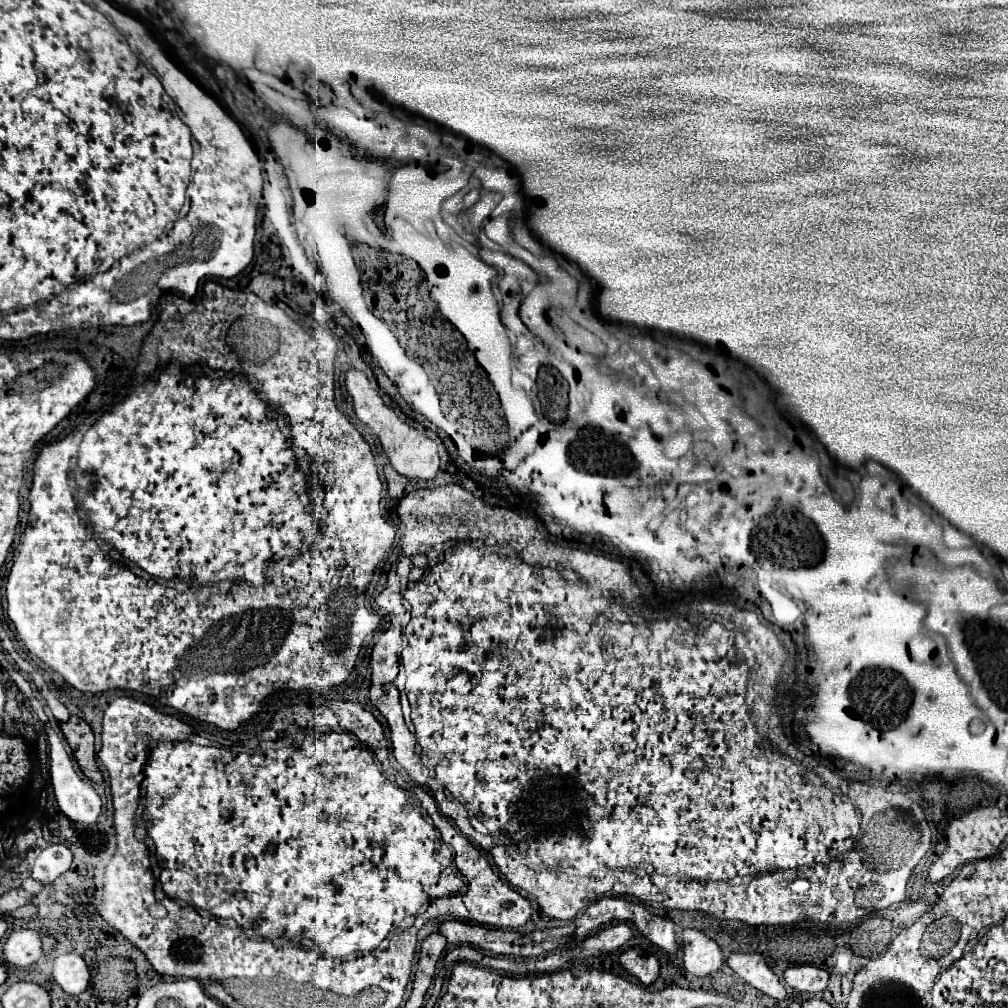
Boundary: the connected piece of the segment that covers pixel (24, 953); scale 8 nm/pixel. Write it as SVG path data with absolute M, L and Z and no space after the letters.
M33 929L13 931L3 945L3 953L5 953L5 959L15 967L33 965L43 955L39 933Z

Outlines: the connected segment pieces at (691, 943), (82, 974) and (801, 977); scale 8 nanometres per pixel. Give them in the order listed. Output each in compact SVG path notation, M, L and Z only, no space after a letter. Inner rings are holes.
M699 929L683 931L681 949L683 949L683 967L693 975L703 977L715 973L723 965L719 945Z
M75 953L59 955L53 963L53 977L61 985L61 989L69 995L79 995L89 987L91 971L83 957Z
M793 965L785 971L785 981L789 987L807 993L821 993L827 989L829 973L815 965Z

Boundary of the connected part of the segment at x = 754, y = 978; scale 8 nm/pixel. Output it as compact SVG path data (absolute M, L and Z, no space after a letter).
M731 953L727 965L749 985L773 997L775 1001L783 1001L787 997L785 987L777 979L777 975L769 969L767 961L759 953Z

